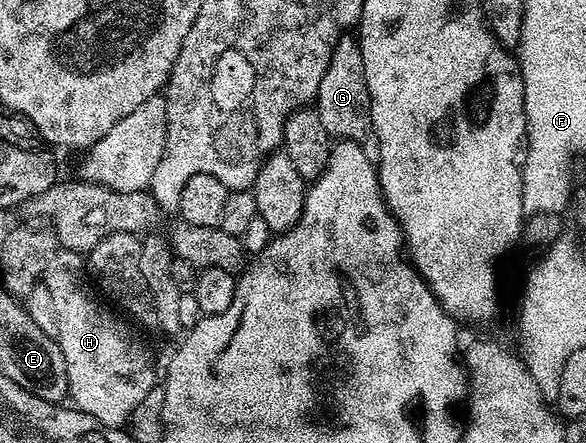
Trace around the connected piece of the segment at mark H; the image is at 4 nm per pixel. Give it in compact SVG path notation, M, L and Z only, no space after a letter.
M57 249L44 273L42 285L50 288L54 309L58 311L56 341L66 360L71 405L92 414L106 426L123 427L131 419L134 408L138 408L138 404L142 404L149 392L158 386L156 366L143 340L119 318L121 315L115 309L107 310L99 302L101 299L88 291L90 282L86 277L85 255Z

